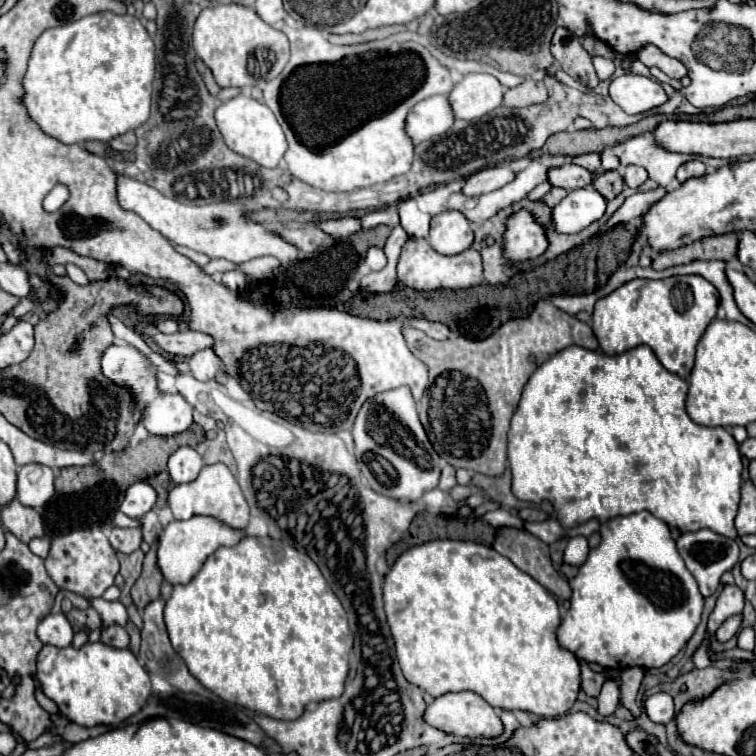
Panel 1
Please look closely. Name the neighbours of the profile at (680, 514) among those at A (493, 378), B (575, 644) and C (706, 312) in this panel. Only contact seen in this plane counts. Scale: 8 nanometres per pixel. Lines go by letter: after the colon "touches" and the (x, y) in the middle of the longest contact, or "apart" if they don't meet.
A: touches (527, 382)
B: touches (640, 511)
C: touches (653, 353)

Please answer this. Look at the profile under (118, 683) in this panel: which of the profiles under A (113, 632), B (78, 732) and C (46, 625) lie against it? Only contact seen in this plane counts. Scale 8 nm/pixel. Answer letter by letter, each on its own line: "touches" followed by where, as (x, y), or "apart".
A: touches (113, 646)
B: touches (84, 726)
C: touches (56, 645)

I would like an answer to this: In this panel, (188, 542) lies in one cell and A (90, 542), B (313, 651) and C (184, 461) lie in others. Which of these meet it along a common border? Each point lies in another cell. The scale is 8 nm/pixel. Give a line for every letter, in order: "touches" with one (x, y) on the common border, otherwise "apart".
A: apart
B: touches (206, 559)
C: apart

